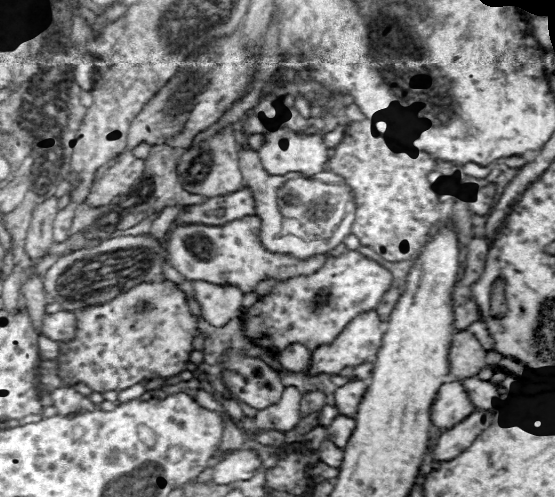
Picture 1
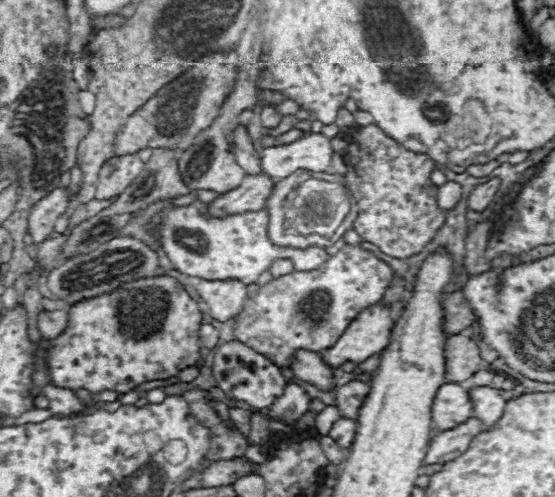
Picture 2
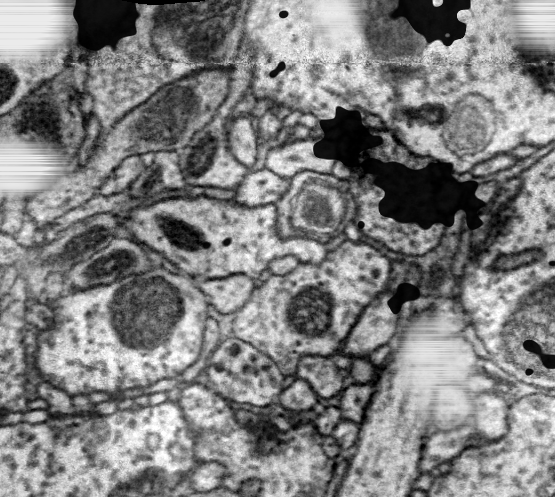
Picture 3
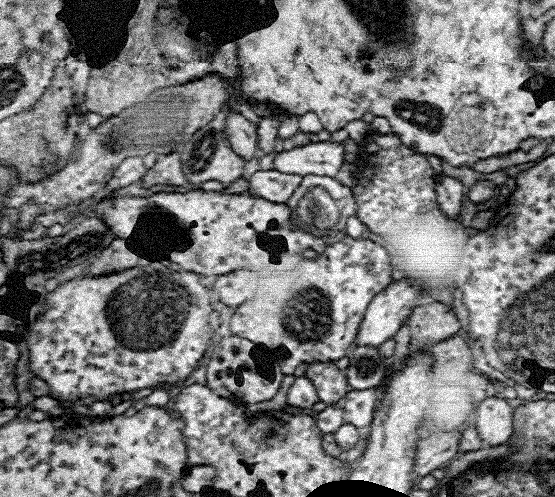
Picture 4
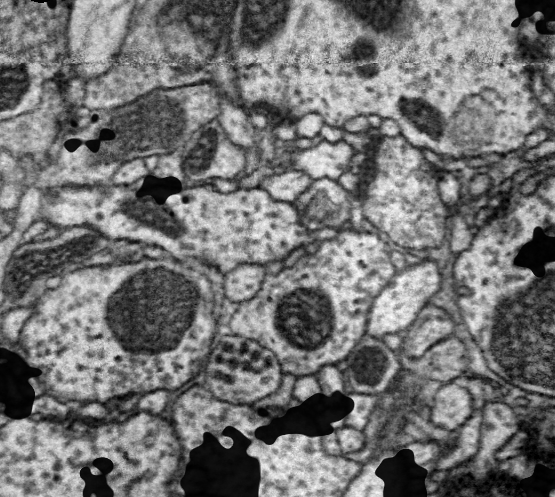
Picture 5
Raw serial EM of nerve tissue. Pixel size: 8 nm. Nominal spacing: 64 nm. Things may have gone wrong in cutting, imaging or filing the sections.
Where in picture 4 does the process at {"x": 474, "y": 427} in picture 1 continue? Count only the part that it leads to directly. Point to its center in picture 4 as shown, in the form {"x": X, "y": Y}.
{"x": 430, "y": 454}

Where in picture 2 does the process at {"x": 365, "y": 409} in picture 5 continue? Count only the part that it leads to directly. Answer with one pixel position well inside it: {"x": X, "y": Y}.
{"x": 351, "y": 397}

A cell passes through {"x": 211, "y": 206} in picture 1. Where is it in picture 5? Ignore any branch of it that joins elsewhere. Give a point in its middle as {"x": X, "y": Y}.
{"x": 286, "y": 188}

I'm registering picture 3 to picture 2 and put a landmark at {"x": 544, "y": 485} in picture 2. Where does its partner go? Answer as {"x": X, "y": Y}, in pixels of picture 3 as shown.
{"x": 544, "y": 485}

